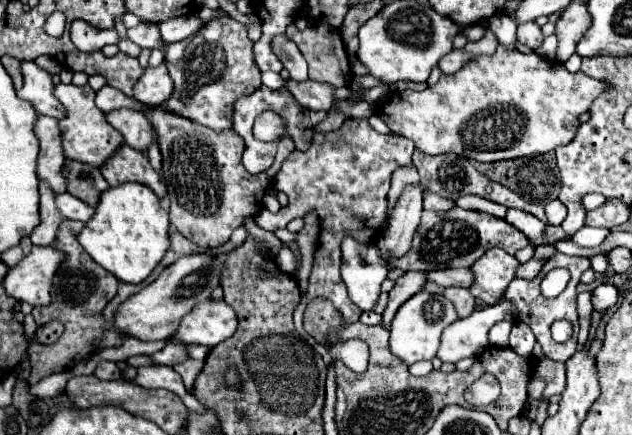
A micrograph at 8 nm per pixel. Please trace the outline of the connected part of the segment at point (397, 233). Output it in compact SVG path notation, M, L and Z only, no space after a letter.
M407 186L405 192L401 194L401 198L397 200L395 208L393 208L393 214L389 218L389 230L383 234L383 240L379 240L379 248L381 248L381 254L383 254L383 260L389 268L391 262L389 262L389 256L403 256L407 254L407 248L411 248L411 238L415 234L415 228L419 226L419 218L421 218L421 212L423 212L423 206L421 206L421 196L423 190L419 186Z

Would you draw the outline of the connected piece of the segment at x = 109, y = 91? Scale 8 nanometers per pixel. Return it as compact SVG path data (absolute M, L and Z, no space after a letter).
M105 85L96 92L95 104L104 113L123 107L132 108L144 113L142 103L138 102L133 97L126 96L121 91L110 85Z

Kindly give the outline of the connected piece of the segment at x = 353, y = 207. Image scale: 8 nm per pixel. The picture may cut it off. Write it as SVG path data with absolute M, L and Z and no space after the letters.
M349 118L335 132L315 132L309 150L293 150L291 156L281 164L281 170L275 176L277 190L285 192L289 204L277 213L272 213L263 207L254 218L256 224L268 231L286 228L287 224L298 217L304 217L308 212L317 210L321 218L321 236L319 236L319 252L315 256L313 272L309 278L309 288L301 298L294 311L293 321L297 334L305 340L317 353L319 343L306 333L303 328L303 316L307 304L315 296L323 296L333 302L346 324L359 320L361 310L349 300L345 282L341 280L341 240L347 234L355 234L355 238L371 238L381 234L381 226L385 222L387 210L387 192L391 184L391 174L399 166L411 164L411 154L415 146L411 140L391 134L383 136L375 132L367 118L355 120Z

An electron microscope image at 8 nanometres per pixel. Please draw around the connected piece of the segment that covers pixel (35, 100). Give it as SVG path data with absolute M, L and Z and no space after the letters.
M31 60L21 62L21 74L23 74L23 88L17 92L21 100L27 100L33 104L33 108L39 114L47 114L53 118L63 118L63 106L53 96L53 80L51 74L39 68Z

